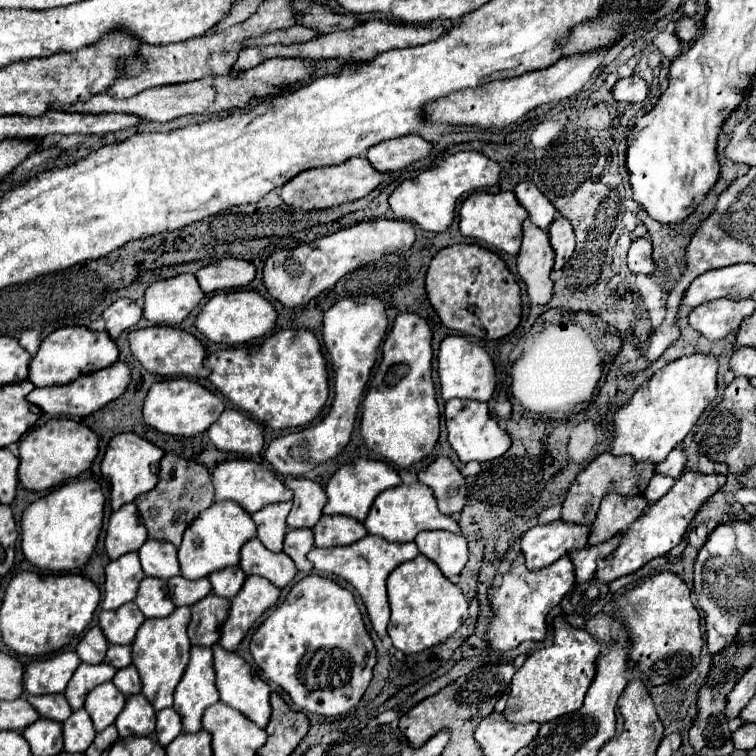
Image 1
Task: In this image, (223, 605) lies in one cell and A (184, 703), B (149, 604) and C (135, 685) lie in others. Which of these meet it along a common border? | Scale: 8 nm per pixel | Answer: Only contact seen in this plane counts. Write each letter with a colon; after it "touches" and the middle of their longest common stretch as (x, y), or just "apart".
A: touches (200, 645)
B: apart
C: apart

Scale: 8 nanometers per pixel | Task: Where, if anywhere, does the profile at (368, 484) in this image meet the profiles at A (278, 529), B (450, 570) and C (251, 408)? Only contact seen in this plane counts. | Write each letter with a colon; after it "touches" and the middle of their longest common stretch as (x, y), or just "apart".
A: apart
B: apart
C: apart

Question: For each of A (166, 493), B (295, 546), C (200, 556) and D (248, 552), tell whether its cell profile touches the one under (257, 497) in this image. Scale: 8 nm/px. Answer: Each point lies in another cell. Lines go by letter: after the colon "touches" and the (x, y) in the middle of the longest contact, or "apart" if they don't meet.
A: touches (212, 485)
B: apart
C: touches (237, 503)
D: apart

